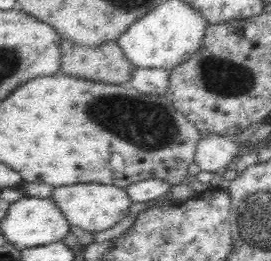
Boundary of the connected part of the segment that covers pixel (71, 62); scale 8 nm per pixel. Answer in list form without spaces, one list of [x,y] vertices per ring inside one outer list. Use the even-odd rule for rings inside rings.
[[[63,38],[60,44],[60,51],[60,72],[70,77],[101,80],[101,82],[109,82],[109,84],[123,84],[129,83],[136,69],[124,57],[124,53],[115,41],[103,42],[99,46],[78,46],[71,40]]]

